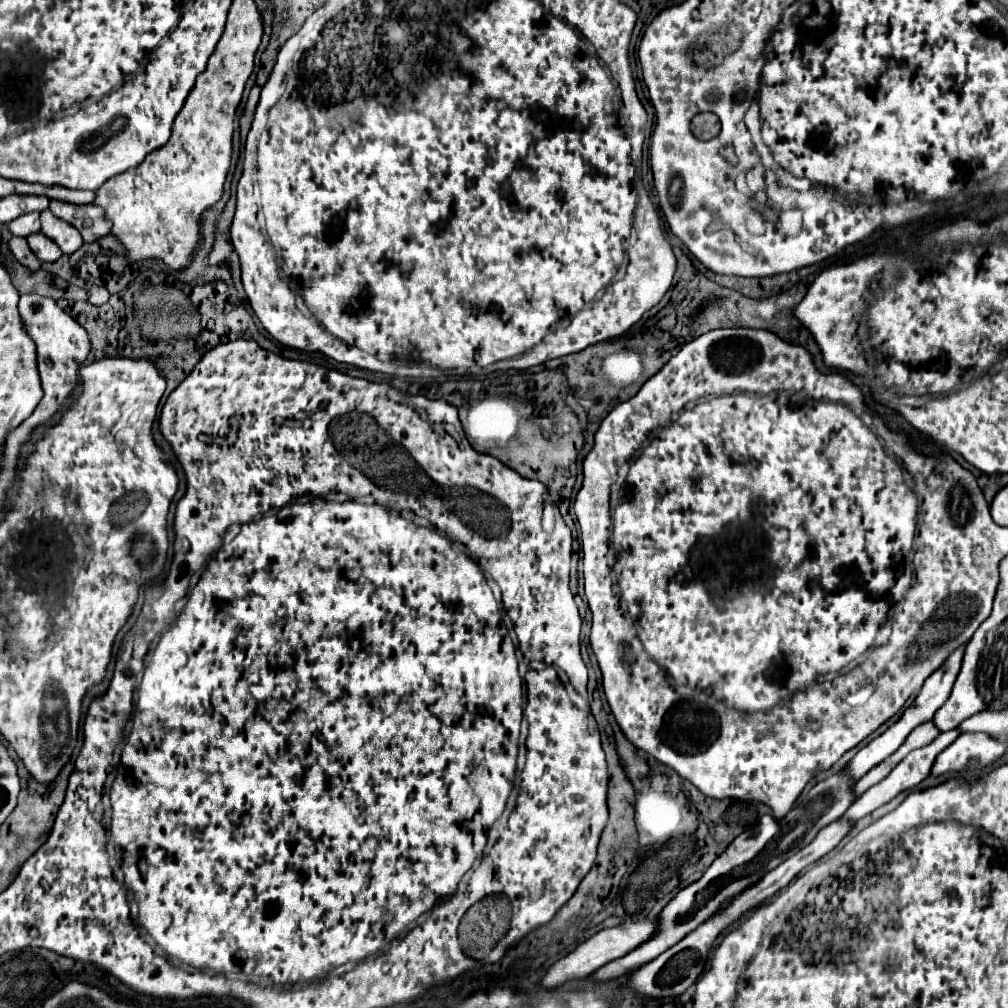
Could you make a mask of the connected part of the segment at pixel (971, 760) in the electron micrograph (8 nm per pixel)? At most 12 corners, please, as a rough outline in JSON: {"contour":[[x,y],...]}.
{"contour":[[965,732],[945,748],[931,776],[983,770],[1007,744]]}

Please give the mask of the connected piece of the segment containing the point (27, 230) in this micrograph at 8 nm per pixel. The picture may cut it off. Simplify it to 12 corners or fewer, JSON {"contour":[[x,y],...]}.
{"contour":[[19,216],[9,222],[13,236],[27,238],[41,230],[39,216]]}

